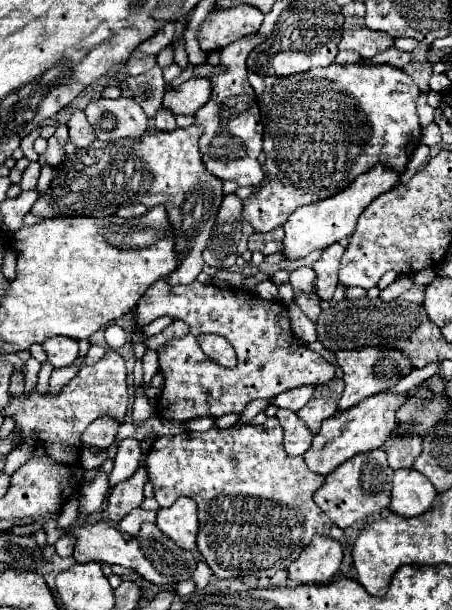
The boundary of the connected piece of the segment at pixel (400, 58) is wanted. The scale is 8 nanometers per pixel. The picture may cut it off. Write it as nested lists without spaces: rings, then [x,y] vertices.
[[[388,48],[380,54],[376,54],[372,60],[360,60],[360,64],[364,66],[374,66],[374,64],[388,64],[388,66],[396,66],[396,68],[402,68],[410,62],[410,54],[408,52],[398,52],[394,48]]]

